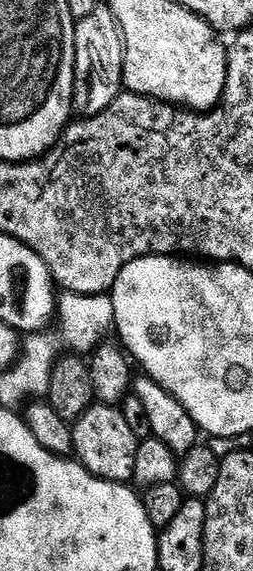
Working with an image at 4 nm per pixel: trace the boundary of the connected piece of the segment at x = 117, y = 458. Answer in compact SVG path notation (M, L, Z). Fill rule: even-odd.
M95 402L72 423L72 450L77 462L97 479L106 479L109 483L131 482L139 442L128 421L124 421L122 410L109 403Z

